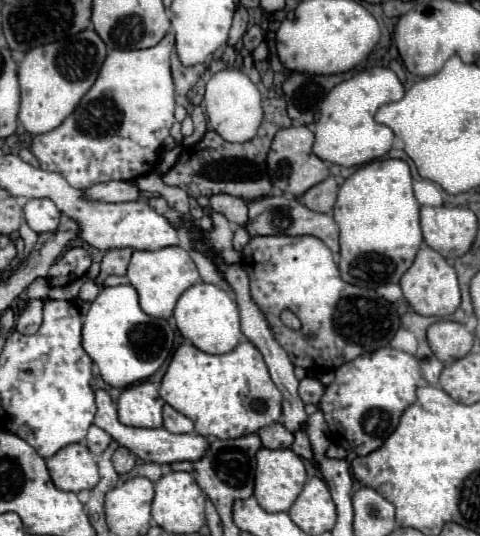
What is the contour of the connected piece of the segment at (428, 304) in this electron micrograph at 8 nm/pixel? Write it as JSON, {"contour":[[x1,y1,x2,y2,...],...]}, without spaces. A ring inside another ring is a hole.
{"contour":[[428,246,418,250,414,264,406,270,406,274,400,280,400,288,412,310,422,316,434,316,434,318,450,316,460,306,460,286,456,270,446,262,446,258,442,258,436,250,430,250]]}

